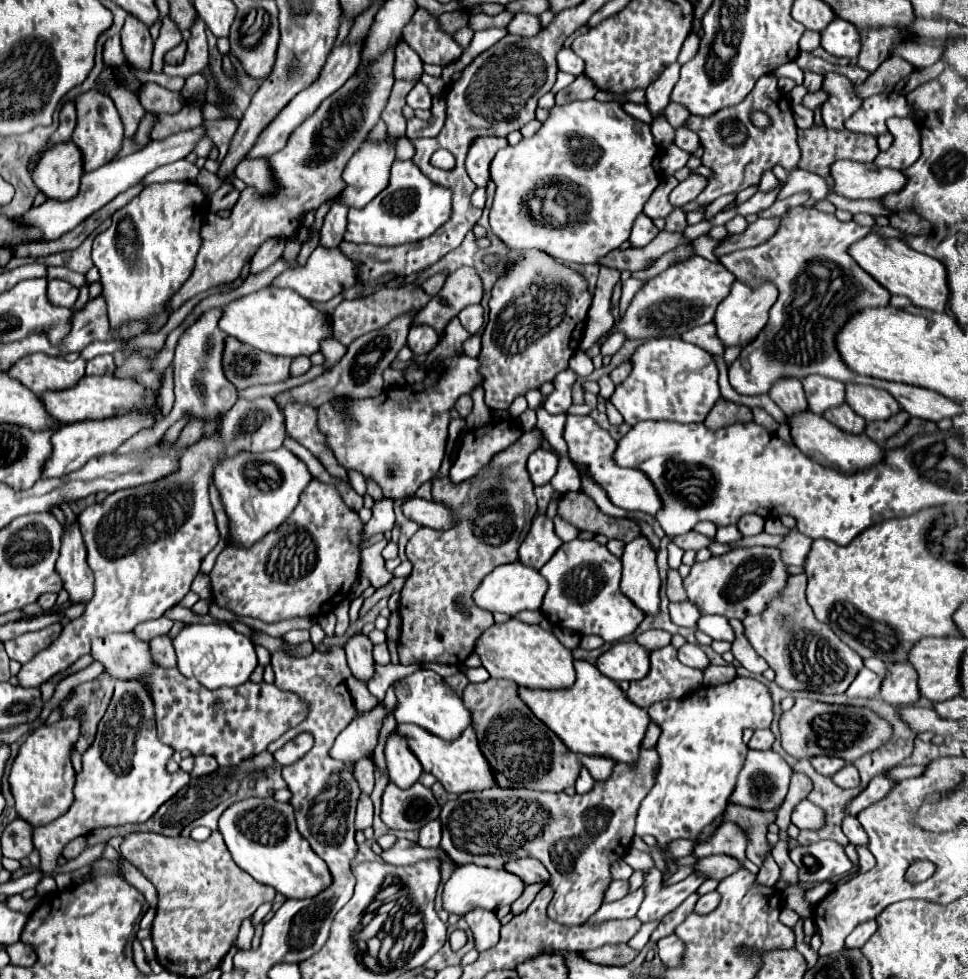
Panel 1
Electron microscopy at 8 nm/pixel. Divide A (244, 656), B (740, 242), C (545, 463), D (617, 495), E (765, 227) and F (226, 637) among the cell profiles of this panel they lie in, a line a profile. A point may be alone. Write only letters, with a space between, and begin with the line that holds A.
A F
B E
C
D

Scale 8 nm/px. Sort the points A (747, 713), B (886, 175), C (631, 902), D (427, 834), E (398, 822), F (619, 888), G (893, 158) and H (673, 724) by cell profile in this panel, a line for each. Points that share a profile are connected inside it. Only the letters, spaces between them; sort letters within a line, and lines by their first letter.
A H
B
C
D
E
F
G

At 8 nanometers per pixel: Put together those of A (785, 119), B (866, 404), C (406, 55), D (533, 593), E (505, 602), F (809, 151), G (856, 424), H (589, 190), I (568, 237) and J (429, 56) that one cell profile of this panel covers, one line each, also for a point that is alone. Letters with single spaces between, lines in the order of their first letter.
A
B
C
D E
F
G
H I
J

